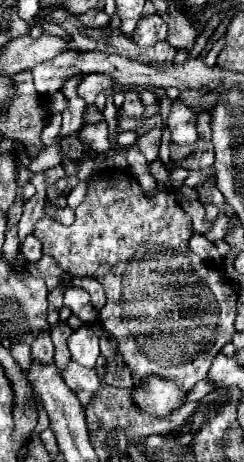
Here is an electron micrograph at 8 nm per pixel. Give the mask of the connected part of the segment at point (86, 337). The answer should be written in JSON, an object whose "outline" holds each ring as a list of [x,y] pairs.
{"outline":[[[80,327],[78,331],[74,331],[68,339],[68,347],[72,353],[72,359],[84,367],[94,367],[96,359],[100,357],[98,351],[98,335],[92,333],[86,327]]]}

